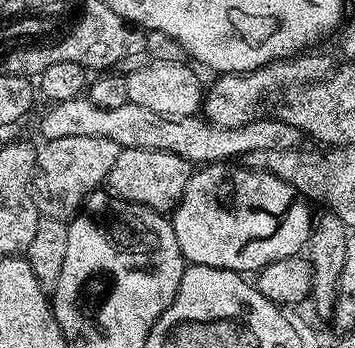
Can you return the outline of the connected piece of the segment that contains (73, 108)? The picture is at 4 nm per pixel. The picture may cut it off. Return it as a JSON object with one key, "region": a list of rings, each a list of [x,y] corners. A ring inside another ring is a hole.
{"region":[[[86,96],[73,100],[50,103],[39,118],[39,134],[43,140],[61,140],[61,136],[101,136],[113,140],[120,148],[153,148],[157,152],[173,152],[192,164],[198,162],[223,162],[226,158],[242,159],[243,155],[260,148],[299,148],[304,145],[302,130],[285,124],[277,116],[260,117],[241,128],[214,126],[202,116],[170,118],[157,116],[149,108],[126,102],[121,108],[97,108]],[[263,118],[263,119],[262,119]]]}

